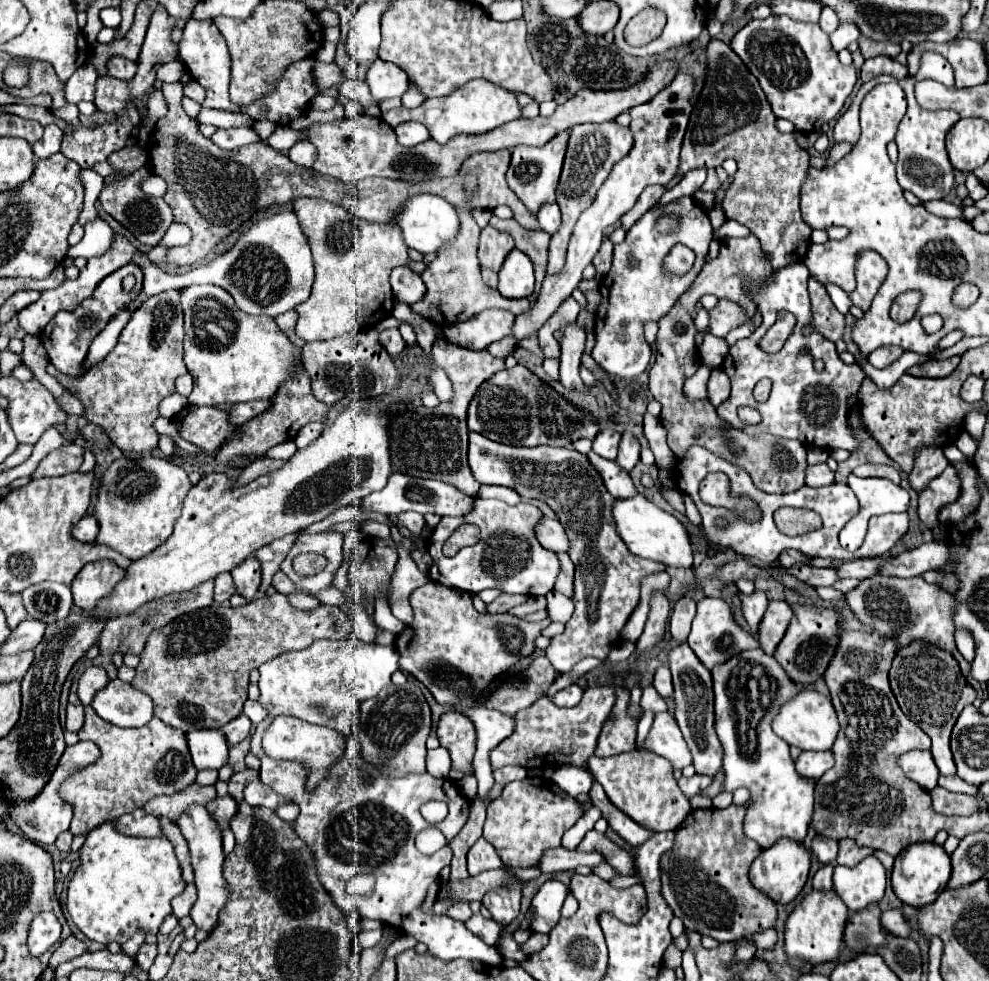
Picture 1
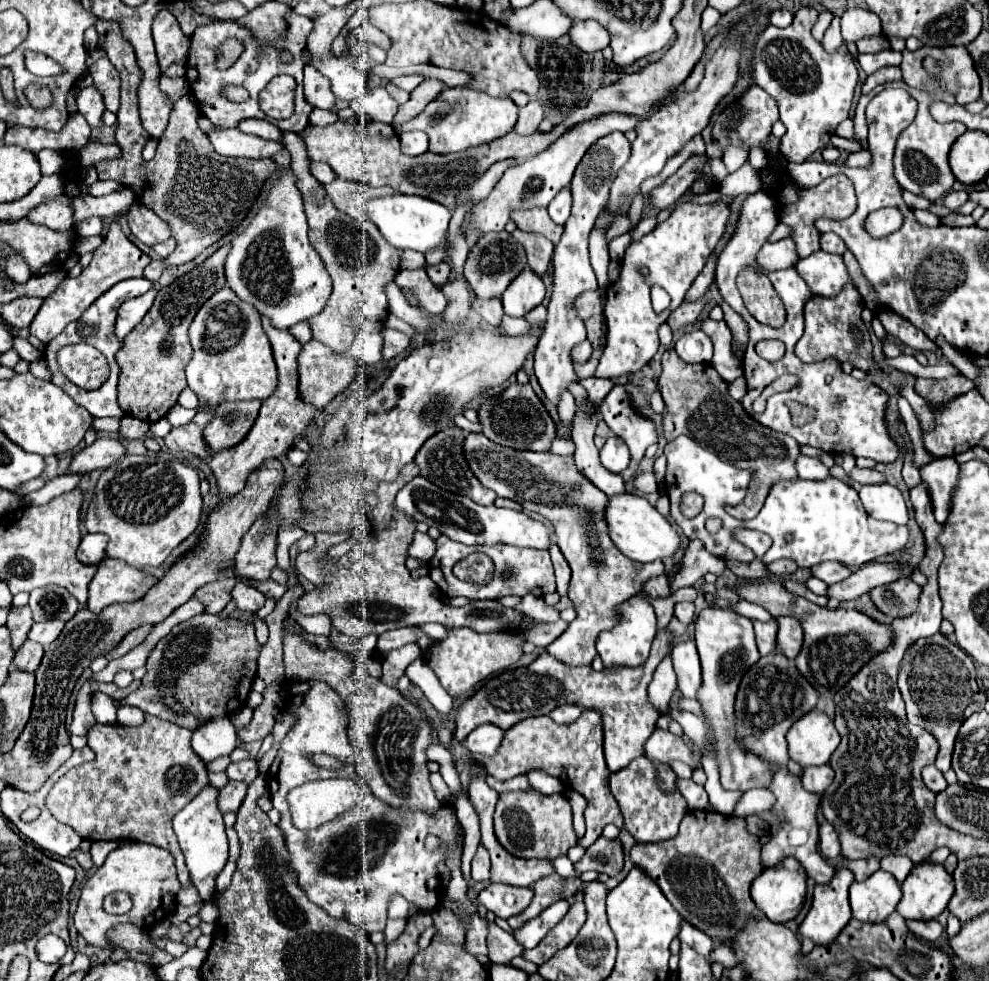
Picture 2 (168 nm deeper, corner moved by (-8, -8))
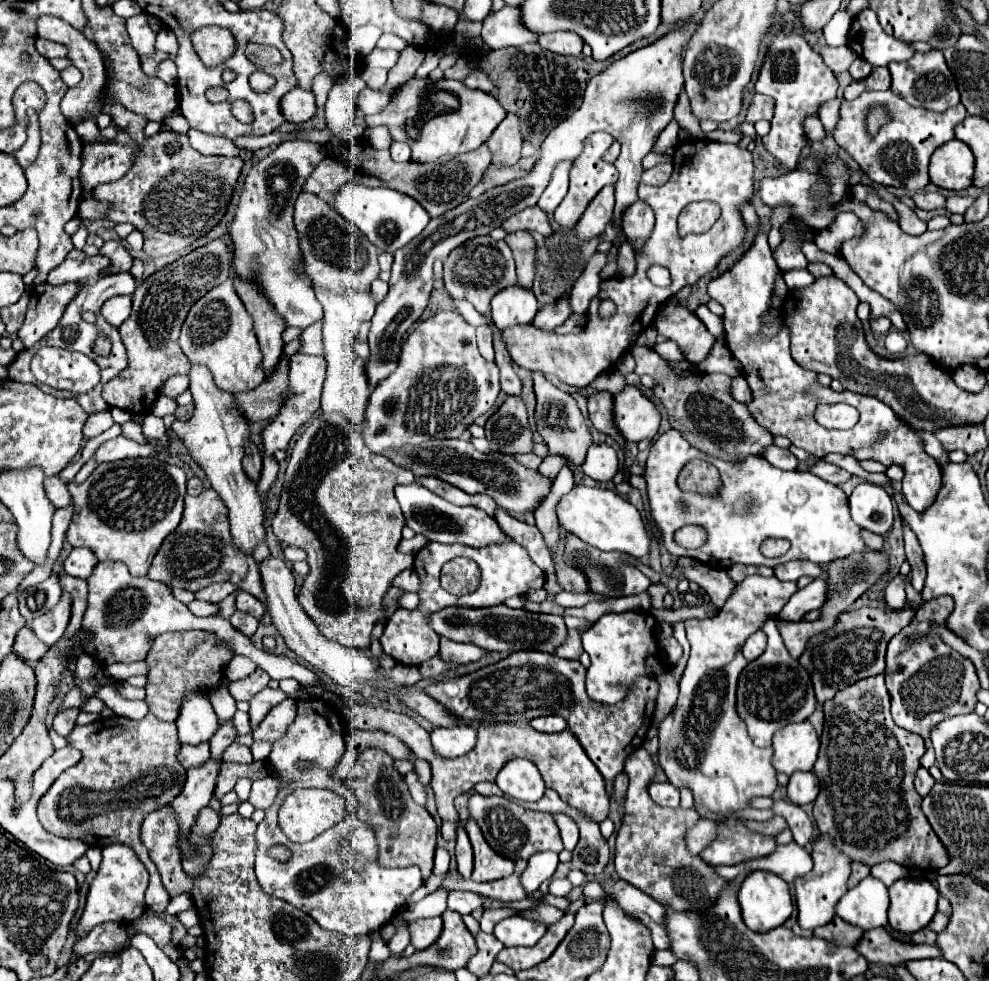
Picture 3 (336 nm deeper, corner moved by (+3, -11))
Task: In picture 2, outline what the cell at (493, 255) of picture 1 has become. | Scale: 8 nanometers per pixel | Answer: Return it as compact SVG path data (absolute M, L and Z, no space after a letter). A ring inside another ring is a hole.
M507 231L487 233L479 239L475 247L471 247L471 253L465 265L465 277L477 297L499 297L525 265L527 265L527 259L525 259L523 245L519 245Z

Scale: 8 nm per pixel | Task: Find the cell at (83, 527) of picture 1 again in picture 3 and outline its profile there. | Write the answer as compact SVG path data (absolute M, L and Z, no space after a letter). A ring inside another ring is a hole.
M74 548L70 556L64 560L64 570L66 574L76 576L76 578L88 578L96 564L98 564L98 558L92 554L92 550Z

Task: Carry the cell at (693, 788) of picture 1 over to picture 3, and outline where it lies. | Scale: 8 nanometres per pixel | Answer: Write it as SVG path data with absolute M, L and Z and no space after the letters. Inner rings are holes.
M652 782L648 786L648 794L658 806L664 806L664 808L678 808L680 804L680 790L670 782L664 782L664 784Z

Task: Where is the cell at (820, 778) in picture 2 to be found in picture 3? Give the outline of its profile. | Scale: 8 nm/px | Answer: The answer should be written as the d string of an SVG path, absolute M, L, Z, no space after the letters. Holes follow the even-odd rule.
M796 772L796 774L792 774L786 788L788 788L788 798L798 806L814 802L818 792L820 792L818 778L816 778L814 772Z

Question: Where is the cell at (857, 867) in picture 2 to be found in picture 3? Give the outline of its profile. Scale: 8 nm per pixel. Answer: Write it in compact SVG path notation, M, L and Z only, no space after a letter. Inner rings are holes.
M852 862L852 874L850 874L850 880L848 880L848 888L854 888L860 880L864 880L866 876L870 874L870 868L860 864L860 862Z

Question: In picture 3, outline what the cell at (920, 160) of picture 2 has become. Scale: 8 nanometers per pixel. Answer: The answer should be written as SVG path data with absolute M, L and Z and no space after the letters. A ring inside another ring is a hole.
M890 90L886 92L862 92L856 100L844 100L840 106L840 120L832 132L836 144L844 148L860 168L870 176L872 182L904 188L908 192L922 190L928 182L928 160L932 152L942 146L944 142L954 138L954 128L966 118L966 110L962 103L946 110L946 112L932 112L924 108L914 108L908 102L894 96ZM868 106L888 106L888 114L892 118L872 136L866 130L864 118L868 116Z

